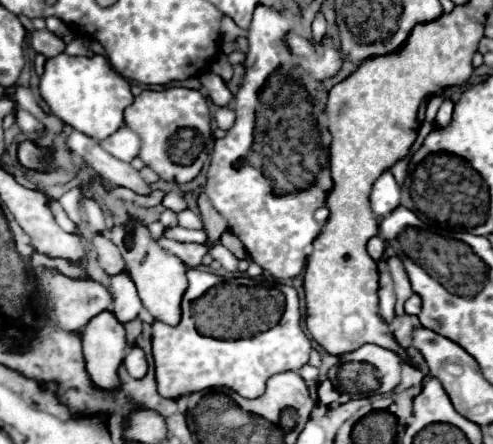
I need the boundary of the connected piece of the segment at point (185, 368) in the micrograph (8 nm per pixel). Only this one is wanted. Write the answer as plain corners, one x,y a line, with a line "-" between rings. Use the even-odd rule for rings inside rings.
189,267
187,279
189,279
189,287
187,287
187,293
183,293
179,325
171,327
171,325
163,325
163,321
151,323
155,379
157,379
157,391
161,397
177,399
205,389
231,389
241,397
257,399
265,393
265,383
271,375
283,373
283,371
297,371
309,361
311,341
301,329
299,295
293,287
281,285
281,291
285,295
285,313
275,327
251,339
221,341
221,339
213,339
197,333
195,323
191,319
189,303
193,299
199,299
213,285
221,283
223,277
209,271
201,271
199,267

